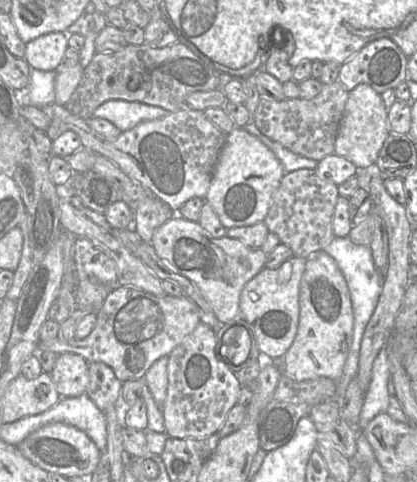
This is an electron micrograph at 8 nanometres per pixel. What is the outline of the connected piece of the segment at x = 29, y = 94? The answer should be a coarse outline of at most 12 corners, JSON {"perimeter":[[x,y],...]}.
{"perimeter":[[30,69],[26,103],[56,104],[56,71]]}

